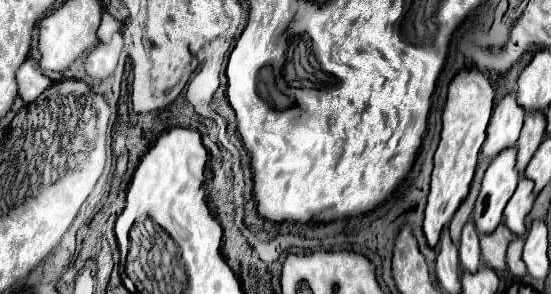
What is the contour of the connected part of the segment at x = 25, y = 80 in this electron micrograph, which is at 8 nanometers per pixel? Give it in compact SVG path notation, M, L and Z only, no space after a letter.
M28 58L16 72L16 80L18 80L18 94L22 96L22 100L26 104L34 102L52 82L48 76L42 74L42 70L38 68L38 64Z

